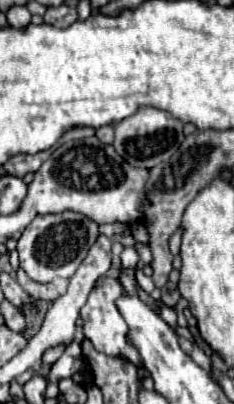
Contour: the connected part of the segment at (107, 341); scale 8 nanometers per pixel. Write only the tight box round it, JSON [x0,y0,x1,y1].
[80,277,150,379]

